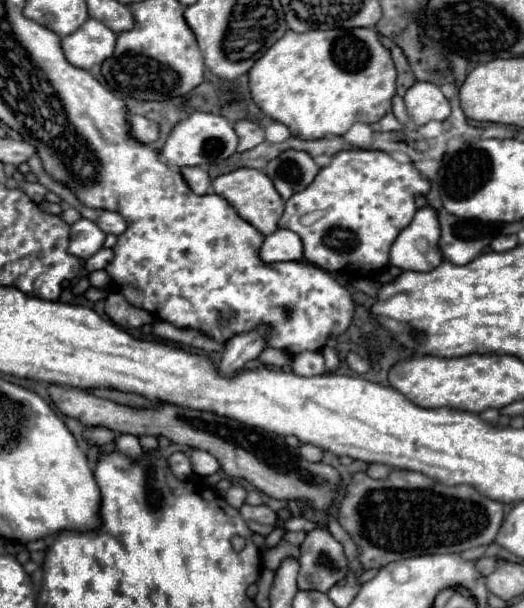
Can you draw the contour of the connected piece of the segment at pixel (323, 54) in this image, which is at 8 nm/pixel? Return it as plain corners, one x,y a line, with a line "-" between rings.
333,29
333,31
287,31
267,53
255,61
249,75
251,97
257,107
291,129
299,139
321,139
327,135
345,135
353,123
377,123
391,113
397,71
389,49
381,45
375,29

